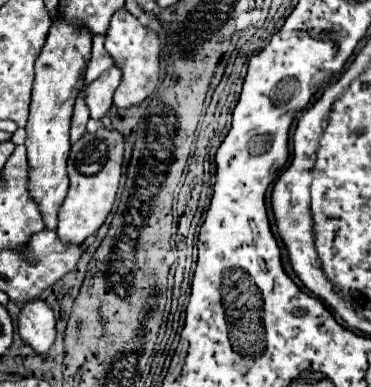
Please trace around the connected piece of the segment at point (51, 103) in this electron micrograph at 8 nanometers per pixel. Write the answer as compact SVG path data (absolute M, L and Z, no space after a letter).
M56 9L56 23L52 23L46 45L36 59L36 79L32 89L30 117L26 125L26 149L28 149L28 191L36 205L40 207L44 227L56 229L58 209L68 193L68 173L66 159L70 153L70 117L76 95L84 85L86 65L90 61L92 35L88 31L76 31L72 23L60 19L60 9Z

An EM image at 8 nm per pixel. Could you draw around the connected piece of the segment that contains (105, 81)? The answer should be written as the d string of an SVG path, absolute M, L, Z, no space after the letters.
M110 67L96 81L86 87L86 105L90 109L90 117L100 121L108 109L112 107L112 95L118 89L122 79L122 71L118 67Z

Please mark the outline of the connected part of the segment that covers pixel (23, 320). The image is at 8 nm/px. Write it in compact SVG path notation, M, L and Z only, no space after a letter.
M42 299L24 303L18 315L18 333L36 353L48 351L56 337L56 319L50 305Z

